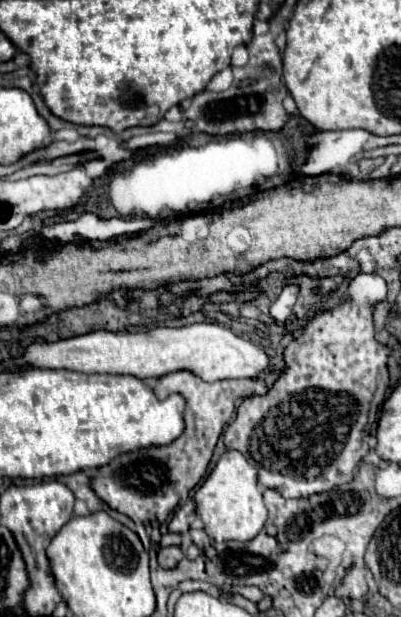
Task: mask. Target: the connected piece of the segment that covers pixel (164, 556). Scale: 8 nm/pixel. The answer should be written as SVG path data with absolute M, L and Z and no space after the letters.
M162 547L158 553L158 565L164 569L174 569L178 561L184 557L180 547Z

